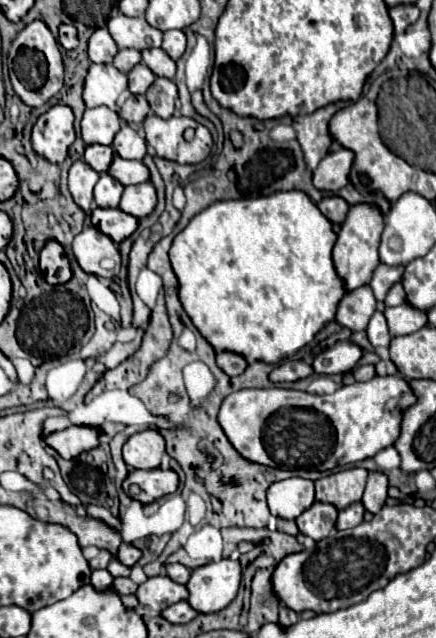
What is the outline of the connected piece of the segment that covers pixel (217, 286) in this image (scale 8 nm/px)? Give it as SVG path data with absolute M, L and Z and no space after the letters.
M289 190L289 192L275 192L275 194L269 194L269 196L255 196L255 198L241 198L241 200L221 200L217 204L211 204L209 208L199 212L187 224L187 228L183 232L179 232L175 236L175 240L171 244L171 250L169 250L169 258L171 258L173 272L179 280L179 298L181 298L181 304L183 304L187 316L193 320L197 330L207 338L207 342L213 344L213 348L217 352L219 350L229 350L229 352L241 354L249 362L259 360L259 362L277 364L279 360L293 356L297 350L301 350L305 344L309 344L325 324L335 320L337 304L345 296L345 282L335 272L335 264L333 264L333 256L331 256L335 240L337 240L337 234L333 232L331 220L321 214L321 210L315 206L315 202L301 190Z

